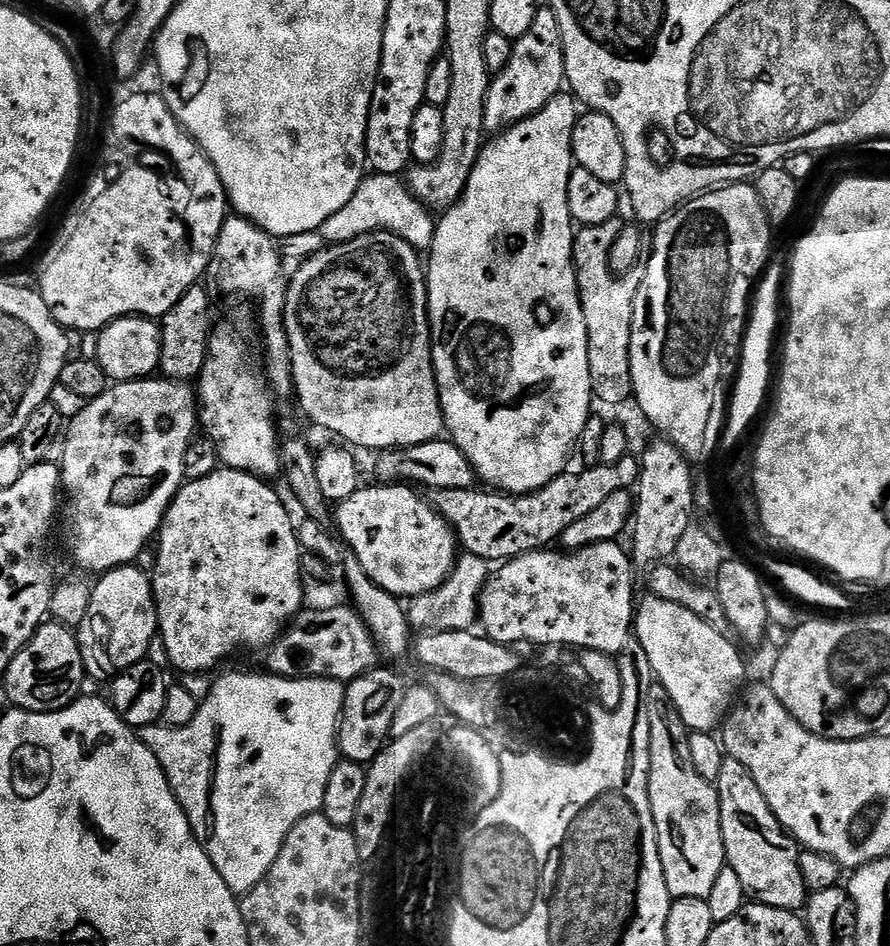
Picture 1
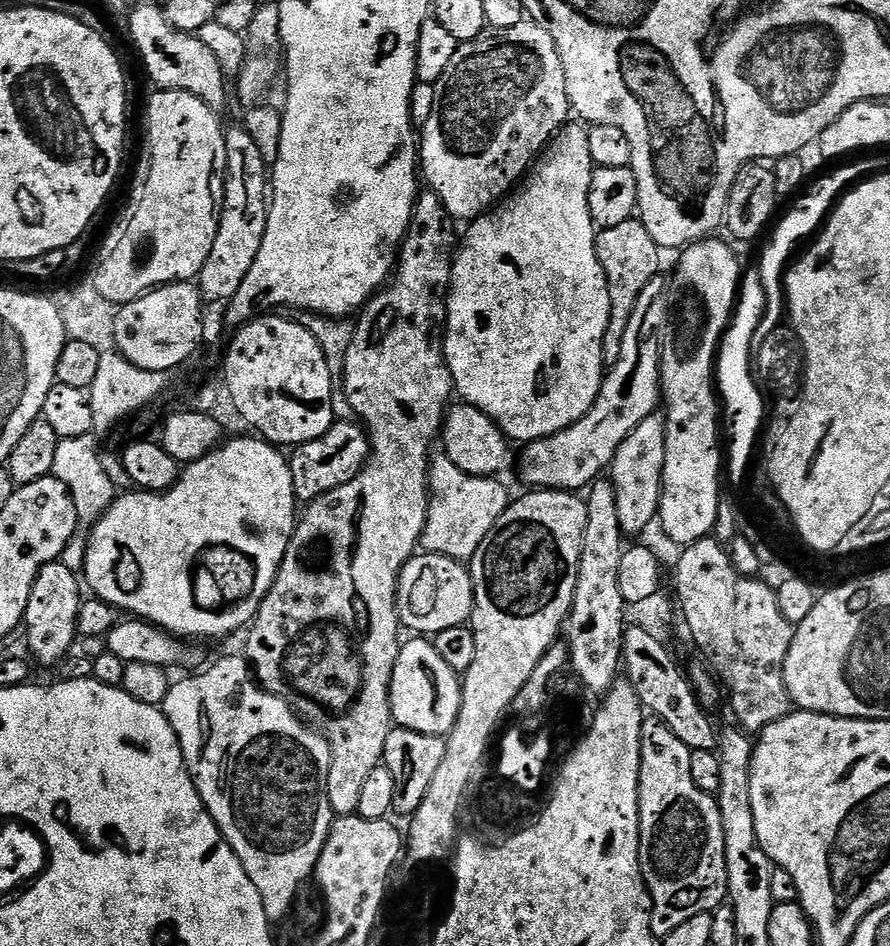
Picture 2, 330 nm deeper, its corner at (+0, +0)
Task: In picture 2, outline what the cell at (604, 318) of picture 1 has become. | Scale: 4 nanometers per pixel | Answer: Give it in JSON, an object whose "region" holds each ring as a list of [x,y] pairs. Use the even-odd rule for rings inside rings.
{"region":[[[633,218],[618,222],[618,226],[599,229],[596,233],[596,253],[606,274],[610,296],[610,320],[606,326],[606,338],[602,342],[602,354],[605,365],[611,366],[618,362],[622,354],[622,338],[626,338],[626,326],[630,326],[630,318],[642,290],[646,290],[649,282],[661,275],[662,249],[654,242],[654,238],[650,238],[650,230],[646,230],[646,226],[638,218]]]}

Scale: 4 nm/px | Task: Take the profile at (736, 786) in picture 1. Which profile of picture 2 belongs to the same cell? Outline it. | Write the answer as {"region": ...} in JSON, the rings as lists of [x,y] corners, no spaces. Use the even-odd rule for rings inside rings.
{"region":[[[633,626],[625,627],[622,655],[623,675],[634,686],[641,705],[655,719],[663,722],[687,748],[701,748],[715,752],[718,743],[718,728],[712,725],[710,717],[704,713],[705,705],[692,687],[689,677],[676,665],[674,657],[668,653],[666,645],[655,632]]]}

